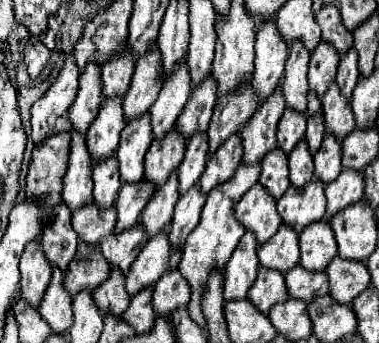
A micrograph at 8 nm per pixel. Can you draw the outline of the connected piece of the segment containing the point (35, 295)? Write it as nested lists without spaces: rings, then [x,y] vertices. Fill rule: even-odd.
[[[30,242],[20,258],[20,290],[22,298],[32,306],[38,308],[44,292],[50,284],[52,268],[46,262],[46,256],[42,254],[42,248],[38,242]]]

